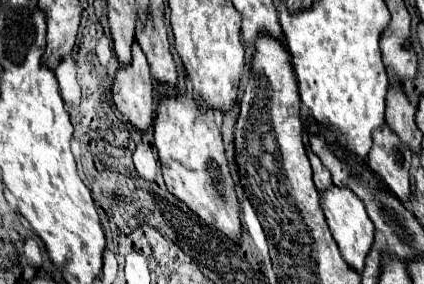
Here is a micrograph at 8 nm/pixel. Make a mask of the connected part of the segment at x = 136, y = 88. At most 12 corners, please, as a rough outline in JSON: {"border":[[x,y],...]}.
{"border":[[141,47],[117,69],[113,101],[145,133],[153,125],[153,77]]}

